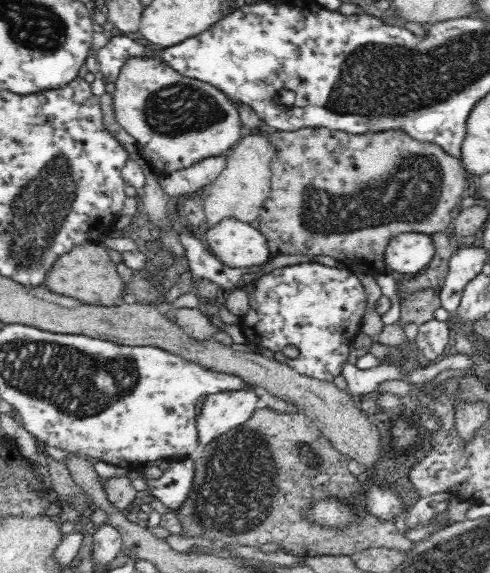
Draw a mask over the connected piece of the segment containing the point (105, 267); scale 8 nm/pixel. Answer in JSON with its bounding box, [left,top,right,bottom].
[47,244,125,306]

